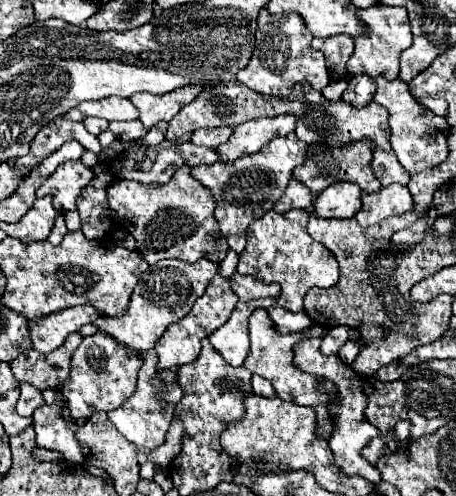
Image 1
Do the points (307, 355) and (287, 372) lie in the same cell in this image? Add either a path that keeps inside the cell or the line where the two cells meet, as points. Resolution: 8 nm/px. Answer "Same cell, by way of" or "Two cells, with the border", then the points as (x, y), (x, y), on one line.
Two cells, with the border (322, 338), (304, 338), (304, 341), (297, 343), (294, 346), (293, 363), (297, 366), (297, 369), (305, 373), (324, 377), (336, 383)

